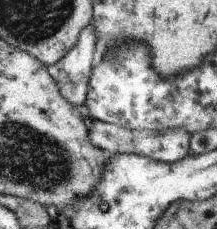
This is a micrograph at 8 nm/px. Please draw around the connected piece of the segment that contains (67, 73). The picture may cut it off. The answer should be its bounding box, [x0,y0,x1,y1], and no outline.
[46,24,95,120]

